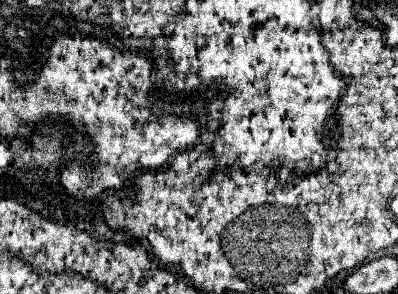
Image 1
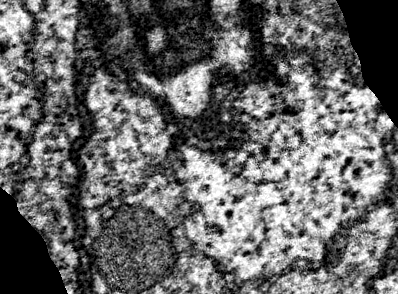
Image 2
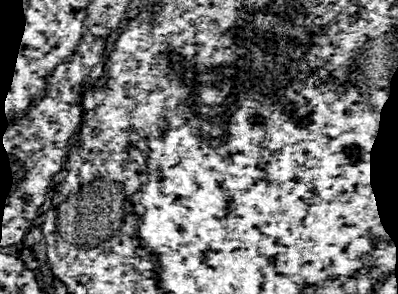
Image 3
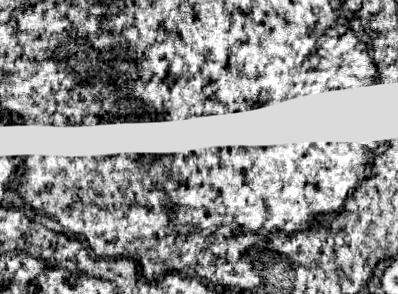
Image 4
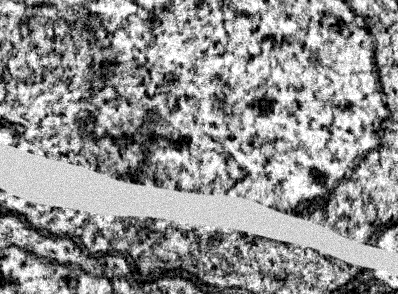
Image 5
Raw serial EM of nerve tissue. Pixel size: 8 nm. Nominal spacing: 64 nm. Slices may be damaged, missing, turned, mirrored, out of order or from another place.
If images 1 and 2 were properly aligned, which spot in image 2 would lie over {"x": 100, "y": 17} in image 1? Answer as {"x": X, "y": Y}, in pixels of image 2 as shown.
{"x": 280, "y": 5}

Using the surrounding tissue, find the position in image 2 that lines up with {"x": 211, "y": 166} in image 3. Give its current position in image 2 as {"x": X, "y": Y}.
{"x": 218, "y": 159}

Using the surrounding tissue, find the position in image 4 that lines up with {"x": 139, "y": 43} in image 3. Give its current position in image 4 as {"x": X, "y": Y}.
{"x": 99, "y": 225}

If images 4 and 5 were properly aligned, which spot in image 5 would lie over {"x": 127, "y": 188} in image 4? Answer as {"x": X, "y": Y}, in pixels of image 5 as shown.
{"x": 128, "y": 153}

